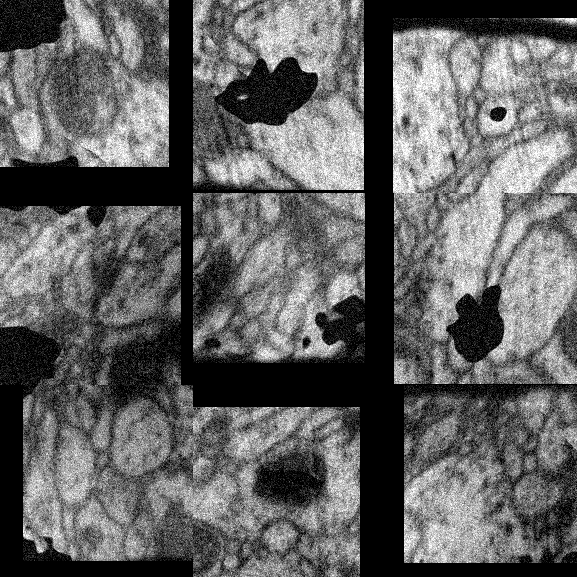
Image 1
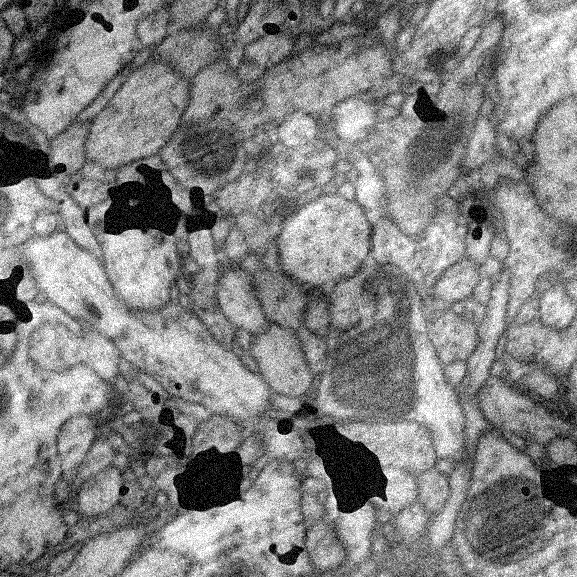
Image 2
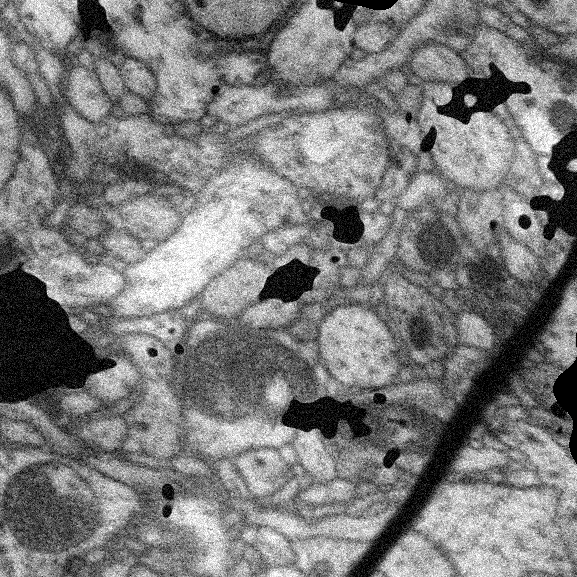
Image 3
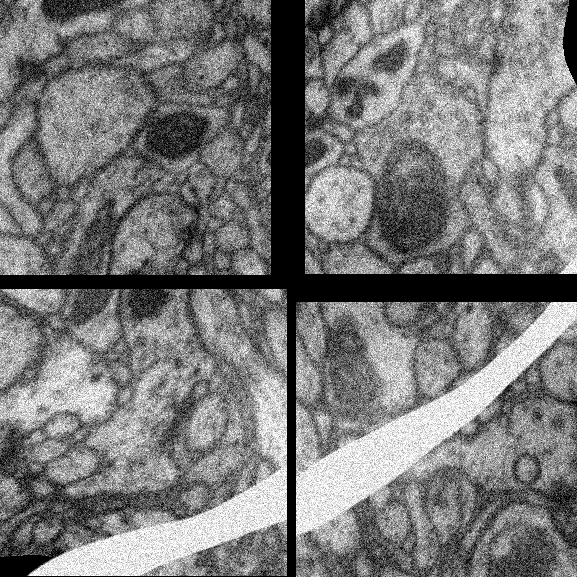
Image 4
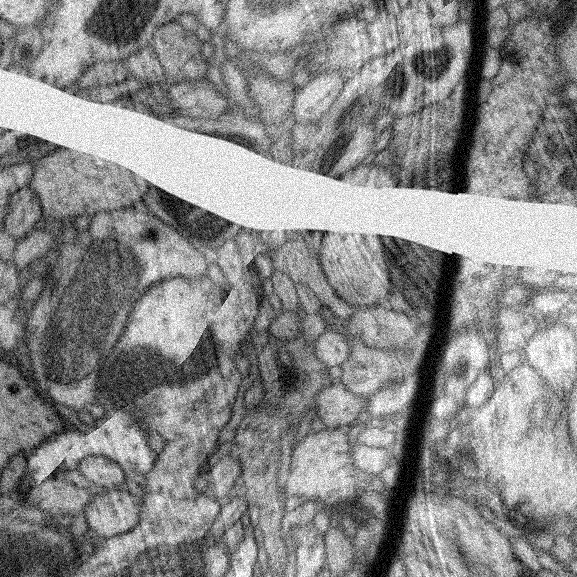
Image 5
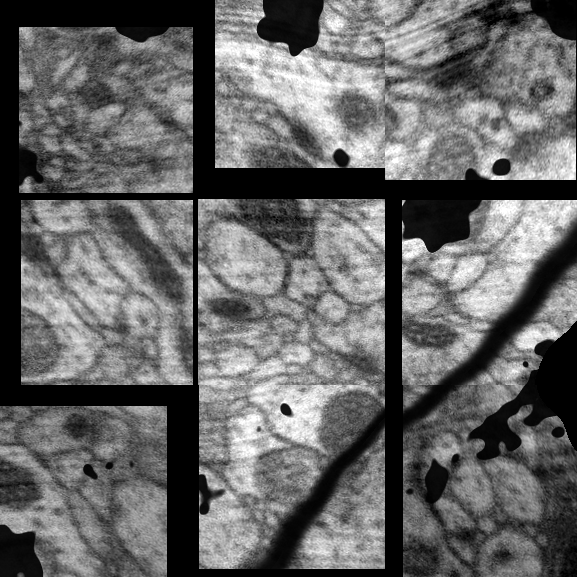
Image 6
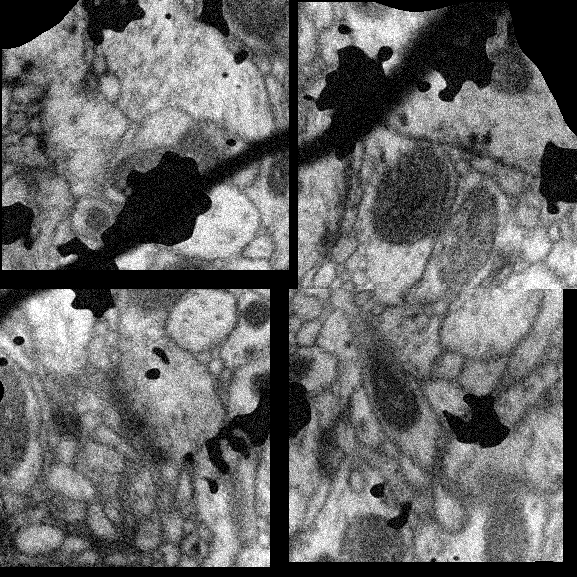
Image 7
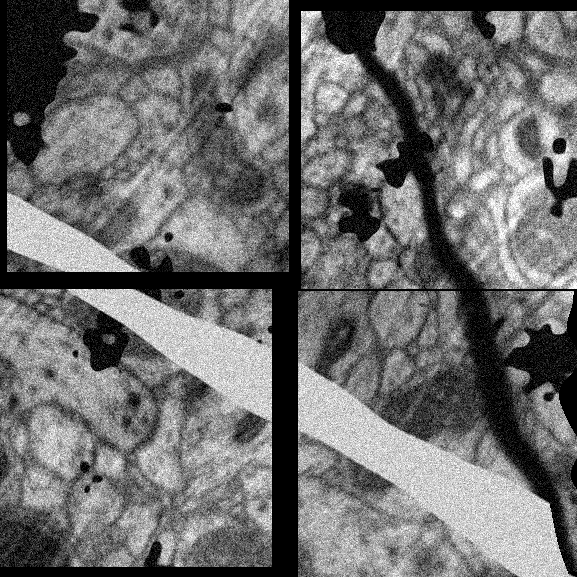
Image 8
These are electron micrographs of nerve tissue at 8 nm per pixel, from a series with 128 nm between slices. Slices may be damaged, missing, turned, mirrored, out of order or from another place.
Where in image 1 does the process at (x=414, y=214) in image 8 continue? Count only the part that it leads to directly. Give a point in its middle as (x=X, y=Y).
(x=142, y=432)

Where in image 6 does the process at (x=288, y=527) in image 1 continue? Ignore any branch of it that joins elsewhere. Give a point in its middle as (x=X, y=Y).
(x=141, y=316)

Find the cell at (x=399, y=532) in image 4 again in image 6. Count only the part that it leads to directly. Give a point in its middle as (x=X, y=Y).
(x=470, y=266)

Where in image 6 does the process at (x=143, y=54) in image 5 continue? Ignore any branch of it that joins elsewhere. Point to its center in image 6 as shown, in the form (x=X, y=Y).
(x=69, y=466)

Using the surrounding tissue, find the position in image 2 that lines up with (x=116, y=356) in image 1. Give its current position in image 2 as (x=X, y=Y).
(x=529, y=132)

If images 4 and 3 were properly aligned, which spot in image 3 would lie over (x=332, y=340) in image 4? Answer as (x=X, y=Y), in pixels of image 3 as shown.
(x=259, y=344)

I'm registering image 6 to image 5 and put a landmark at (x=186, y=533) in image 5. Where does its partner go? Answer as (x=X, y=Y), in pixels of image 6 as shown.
(x=496, y=391)

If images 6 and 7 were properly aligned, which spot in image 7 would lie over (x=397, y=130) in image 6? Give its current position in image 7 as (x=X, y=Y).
(x=105, y=220)

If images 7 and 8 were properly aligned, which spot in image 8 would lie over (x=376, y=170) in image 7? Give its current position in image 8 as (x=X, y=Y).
(x=162, y=368)

